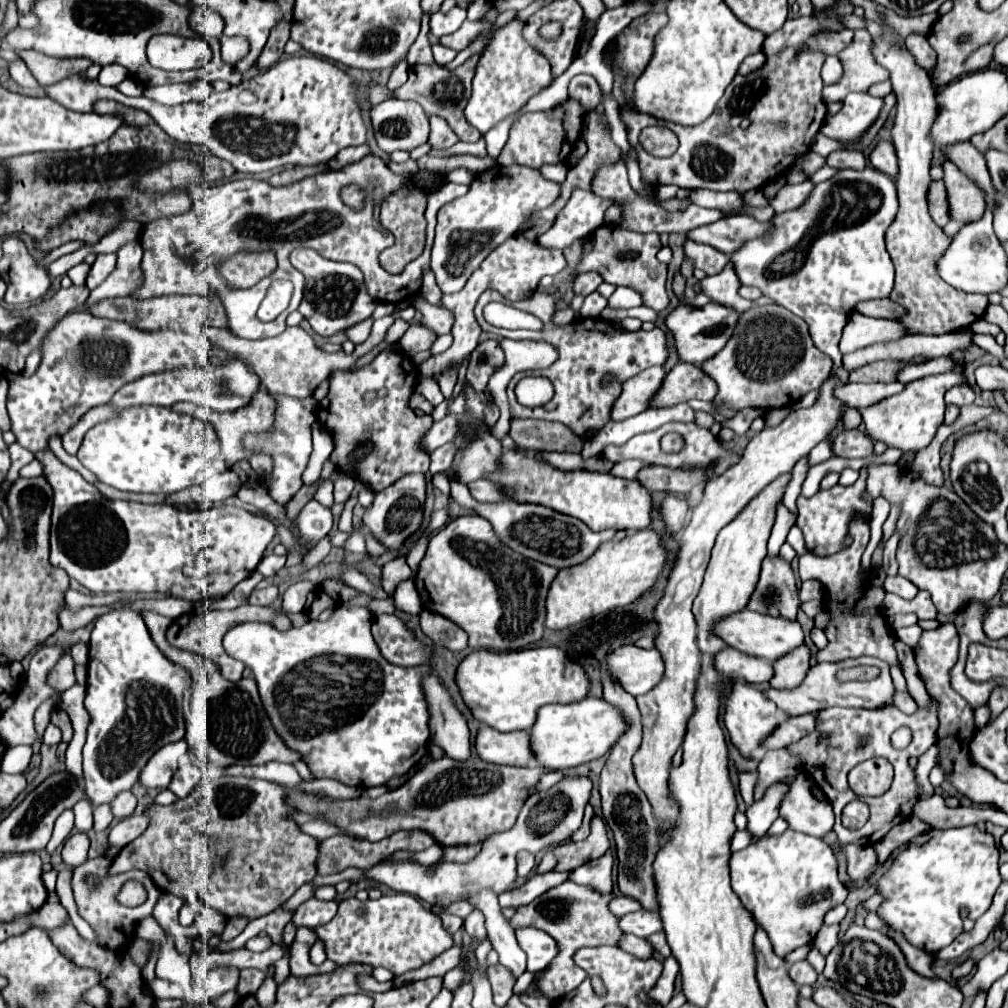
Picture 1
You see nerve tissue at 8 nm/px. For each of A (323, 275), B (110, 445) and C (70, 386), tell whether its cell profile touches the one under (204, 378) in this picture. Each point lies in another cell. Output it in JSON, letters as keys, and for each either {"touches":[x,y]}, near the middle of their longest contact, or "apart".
{"A":"apart","B":{"touches":[144,404]},"C":{"touches":[169,369]}}

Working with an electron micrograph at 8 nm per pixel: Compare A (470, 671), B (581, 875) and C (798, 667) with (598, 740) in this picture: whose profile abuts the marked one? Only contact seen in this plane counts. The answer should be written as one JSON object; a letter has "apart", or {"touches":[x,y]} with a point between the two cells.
{"A":{"touches":[554,702]},"B":"apart","C":"apart"}

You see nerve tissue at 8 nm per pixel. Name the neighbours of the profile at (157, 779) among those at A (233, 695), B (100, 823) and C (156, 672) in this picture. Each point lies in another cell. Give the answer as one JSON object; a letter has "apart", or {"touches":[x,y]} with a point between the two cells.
{"A":{"touches":[188,747]},"B":"apart","C":{"touches":[156,752]}}

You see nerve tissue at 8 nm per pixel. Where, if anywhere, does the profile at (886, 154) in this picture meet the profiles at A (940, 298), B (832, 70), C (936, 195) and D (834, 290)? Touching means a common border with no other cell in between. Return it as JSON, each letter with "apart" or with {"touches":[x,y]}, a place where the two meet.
{"A":{"touches":[897,159]},"B":"apart","C":"apart","D":{"touches":[882,172]}}

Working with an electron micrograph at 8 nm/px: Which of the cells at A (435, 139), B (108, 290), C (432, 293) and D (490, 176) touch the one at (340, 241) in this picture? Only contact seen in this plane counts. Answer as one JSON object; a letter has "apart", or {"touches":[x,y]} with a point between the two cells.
{"A":"apart","B":{"touches":[140,278]},"C":{"touches":[421,279]},"D":{"touches":[443,205]}}

